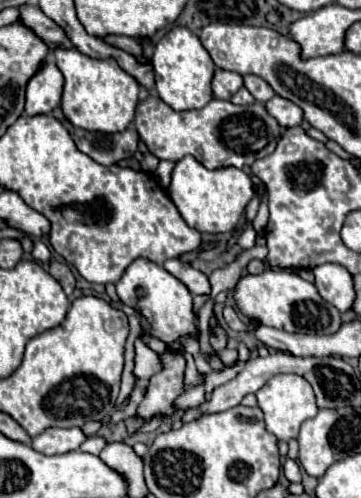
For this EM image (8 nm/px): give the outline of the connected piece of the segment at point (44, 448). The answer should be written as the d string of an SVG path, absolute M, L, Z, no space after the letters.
M46 428L42 434L32 438L32 448L40 454L64 454L78 450L80 444L86 440L80 428Z

